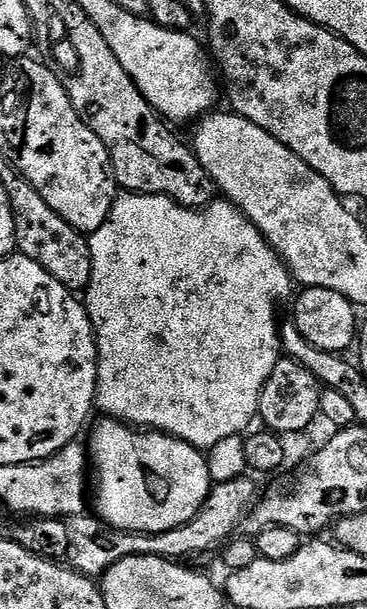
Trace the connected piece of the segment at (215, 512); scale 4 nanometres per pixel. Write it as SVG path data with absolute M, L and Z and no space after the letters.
M234 480L217 485L204 502L202 509L184 527L176 528L173 532L164 532L161 536L150 536L145 551L163 558L182 558L178 556L194 556L197 552L210 552L218 547L221 549L234 536L232 534L237 530L238 523L245 518L246 507L254 496L253 490L242 483Z

